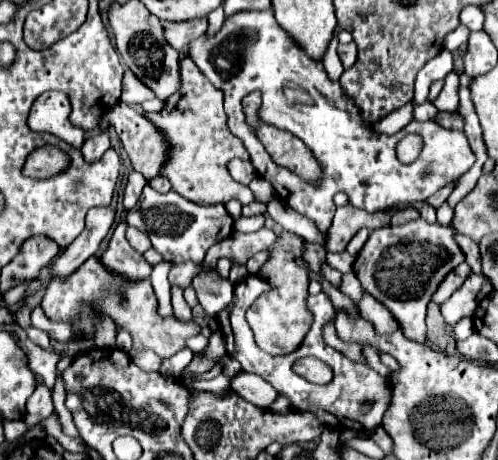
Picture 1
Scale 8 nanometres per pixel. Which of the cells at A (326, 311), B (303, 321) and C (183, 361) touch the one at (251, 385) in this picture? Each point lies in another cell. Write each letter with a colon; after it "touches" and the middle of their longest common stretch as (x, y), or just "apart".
A: touches (262, 379)
B: apart
C: apart

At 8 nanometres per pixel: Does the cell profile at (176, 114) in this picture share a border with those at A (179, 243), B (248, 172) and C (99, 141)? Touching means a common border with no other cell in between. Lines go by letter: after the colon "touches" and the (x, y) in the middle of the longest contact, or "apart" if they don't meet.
A: touches (196, 202)
B: touches (230, 173)
C: apart

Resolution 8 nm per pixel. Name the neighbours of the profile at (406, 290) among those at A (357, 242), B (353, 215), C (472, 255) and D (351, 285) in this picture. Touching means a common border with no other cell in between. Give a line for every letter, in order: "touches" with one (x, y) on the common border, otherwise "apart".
A: touches (364, 244)
B: touches (379, 227)
C: touches (458, 246)
D: touches (358, 279)

